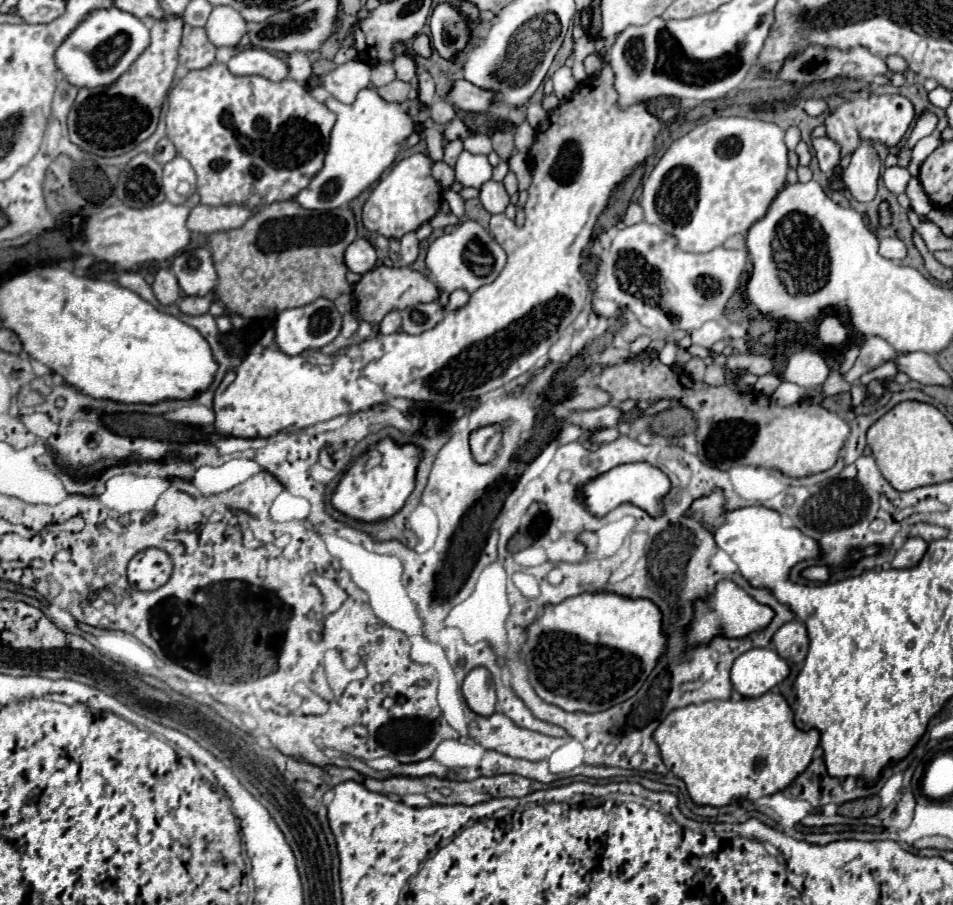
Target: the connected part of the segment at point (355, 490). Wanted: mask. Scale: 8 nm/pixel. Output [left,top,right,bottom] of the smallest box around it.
[332,438,420,522]

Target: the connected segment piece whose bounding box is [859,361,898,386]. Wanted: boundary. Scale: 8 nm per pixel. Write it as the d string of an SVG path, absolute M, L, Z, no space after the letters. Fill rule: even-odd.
M889 361L882 364L882 366L879 366L878 368L874 369L873 371L870 371L862 375L859 378L859 384L865 386L874 379L895 378L897 374L898 374L898 369L896 365L893 362Z

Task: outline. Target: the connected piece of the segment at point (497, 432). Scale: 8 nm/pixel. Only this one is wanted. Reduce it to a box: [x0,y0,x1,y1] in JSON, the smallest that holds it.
[470,424,502,464]

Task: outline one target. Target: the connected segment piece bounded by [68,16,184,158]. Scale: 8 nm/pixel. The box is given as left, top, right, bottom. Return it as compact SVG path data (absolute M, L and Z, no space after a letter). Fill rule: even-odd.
M168 16L168 20L156 20L150 32L150 46L116 82L110 86L80 88L68 114L68 134L72 144L86 154L112 158L130 152L154 134L164 98L172 86L174 70L178 66L182 26L182 18L176 16Z

